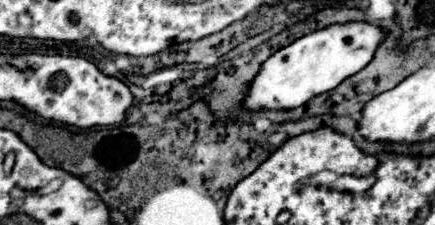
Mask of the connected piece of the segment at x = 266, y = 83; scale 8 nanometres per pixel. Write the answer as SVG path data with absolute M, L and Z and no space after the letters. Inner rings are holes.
M349 22L333 24L295 40L293 44L277 50L261 64L259 72L249 82L249 88L243 98L243 108L249 112L257 112L263 108L293 110L307 104L317 94L333 90L345 78L363 70L371 62L383 36L385 34L373 24Z

